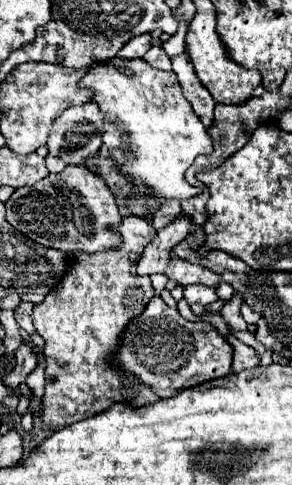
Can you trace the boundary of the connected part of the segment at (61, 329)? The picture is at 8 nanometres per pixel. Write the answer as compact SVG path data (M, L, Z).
M126 216L118 230L122 238L118 248L96 254L72 252L60 284L46 294L44 302L34 306L32 320L46 342L42 420L50 430L86 420L116 402L140 408L160 400L150 386L108 364L108 356L118 348L126 324L138 316L154 296L150 278L138 276L136 272L142 250L156 238L154 226L140 216Z

